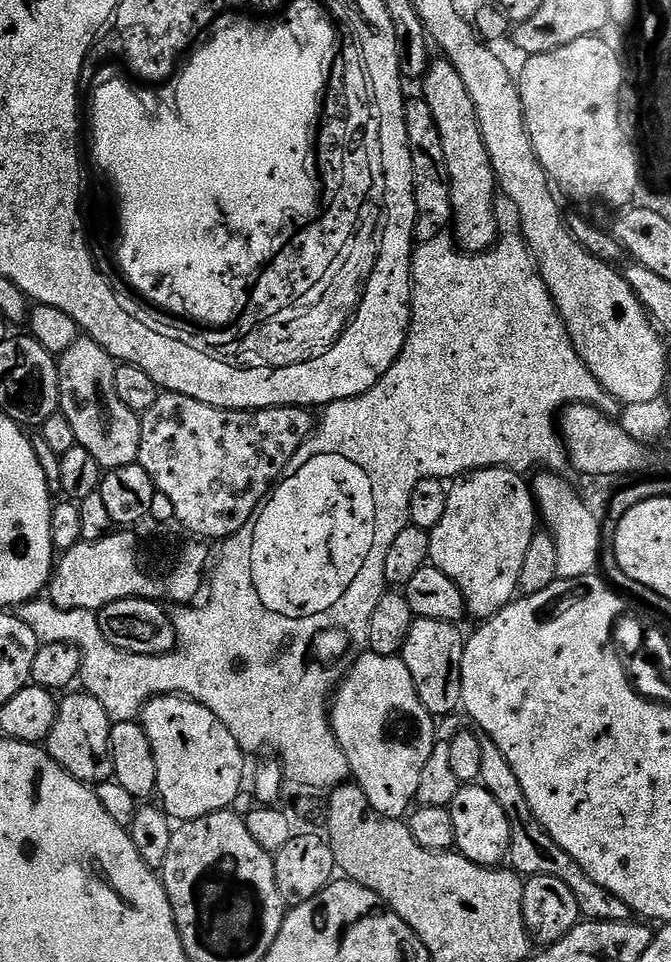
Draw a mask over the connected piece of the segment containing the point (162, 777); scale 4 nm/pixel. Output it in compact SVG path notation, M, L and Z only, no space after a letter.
M158 696L144 705L142 727L152 751L152 765L156 771L154 792L157 797L160 795L158 804L165 816L176 822L187 822L233 807L232 803L239 798L240 787L244 784L246 756L227 730L217 722L215 714L183 696Z

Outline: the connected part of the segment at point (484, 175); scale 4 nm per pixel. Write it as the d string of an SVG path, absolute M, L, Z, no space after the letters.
M437 59L436 65L429 67L422 77L424 93L422 99L428 107L428 115L432 117L432 124L440 139L440 154L442 157L442 168L446 173L448 181L448 194L452 198L452 214L454 217L454 239L461 249L468 254L479 254L487 252L498 239L496 233L496 196L498 200L498 185L496 176L488 162L488 155L484 150L484 143L480 138L480 128L476 125L476 118L472 115L472 103L466 90L462 86L462 78L447 60Z

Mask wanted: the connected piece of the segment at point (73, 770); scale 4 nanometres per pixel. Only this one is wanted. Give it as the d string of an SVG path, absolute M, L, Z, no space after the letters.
M87 694L79 695L59 705L46 741L46 752L57 768L80 783L92 786L100 776L100 755L103 757L108 751L110 721L98 701Z

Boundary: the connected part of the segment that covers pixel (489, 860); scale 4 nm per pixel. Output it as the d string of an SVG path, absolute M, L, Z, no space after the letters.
M484 786L457 787L452 793L452 803L447 809L452 823L454 848L459 855L465 856L471 864L481 864L484 868L503 865L503 860L509 859L510 849L513 847L513 823L487 788Z

